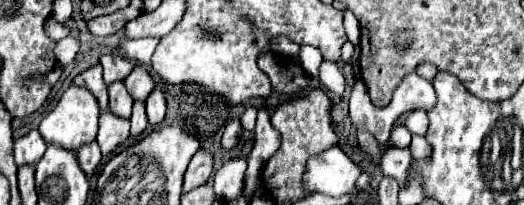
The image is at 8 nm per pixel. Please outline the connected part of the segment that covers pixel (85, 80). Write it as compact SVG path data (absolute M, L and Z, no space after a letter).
M94 65L94 67L86 69L84 73L80 73L74 79L74 85L90 89L100 103L100 111L104 111L104 113L108 111L108 89L106 89L106 83L102 79L102 65Z

